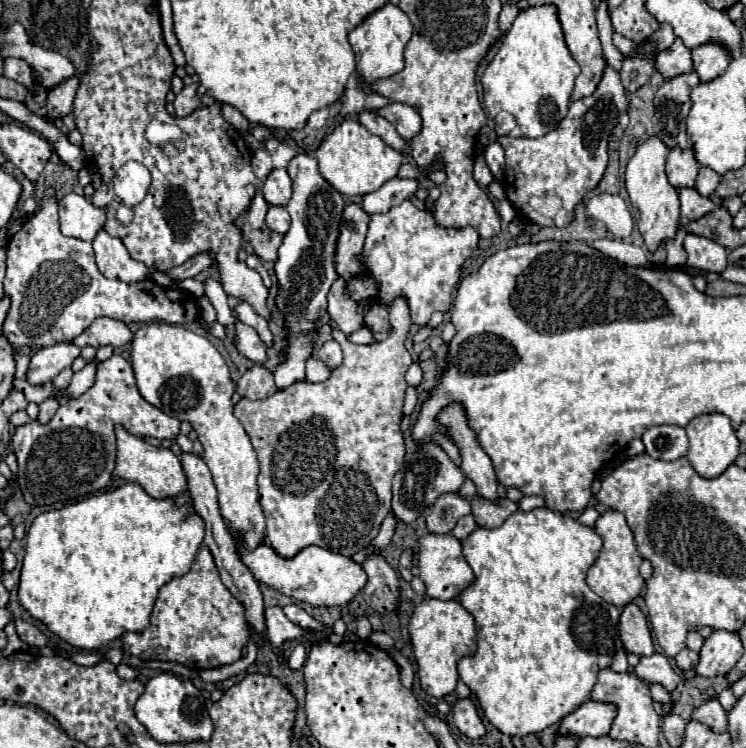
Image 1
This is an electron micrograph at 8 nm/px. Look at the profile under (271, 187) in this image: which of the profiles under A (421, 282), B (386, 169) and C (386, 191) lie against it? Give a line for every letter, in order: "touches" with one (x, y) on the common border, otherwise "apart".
A: apart
B: apart
C: apart

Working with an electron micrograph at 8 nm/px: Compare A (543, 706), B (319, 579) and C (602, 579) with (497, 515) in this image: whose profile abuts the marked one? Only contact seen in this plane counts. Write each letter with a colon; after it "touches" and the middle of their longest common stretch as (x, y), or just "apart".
A: touches (498, 525)
B: apart
C: apart

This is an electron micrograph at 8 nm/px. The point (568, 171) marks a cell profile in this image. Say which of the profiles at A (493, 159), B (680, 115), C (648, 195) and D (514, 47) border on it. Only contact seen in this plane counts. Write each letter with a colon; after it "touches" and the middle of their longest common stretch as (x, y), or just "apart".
A: touches (504, 159)
B: apart
C: apart
D: touches (544, 133)

